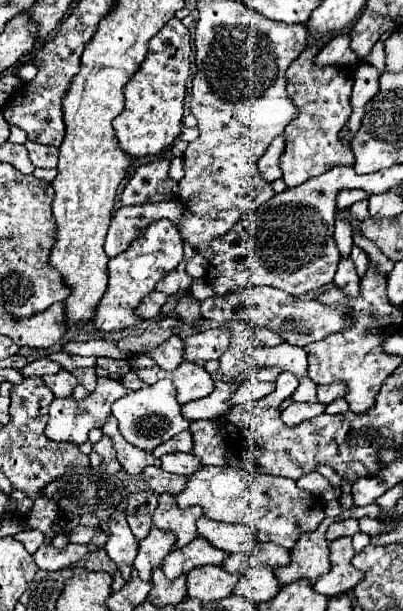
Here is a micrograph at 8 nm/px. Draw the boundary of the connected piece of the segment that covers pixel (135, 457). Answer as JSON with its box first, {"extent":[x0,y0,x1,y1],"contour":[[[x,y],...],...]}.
{"extent":[102,418,160,474],"contour":[[[108,418],[108,422],[104,422],[102,426],[102,432],[108,434],[114,442],[114,448],[116,448],[116,454],[118,454],[118,460],[122,462],[122,468],[126,470],[126,474],[140,474],[146,466],[160,466],[160,460],[152,454],[152,452],[144,452],[140,448],[134,448],[132,444],[124,442],[122,434],[118,432],[118,426],[116,426],[116,418]]]}

